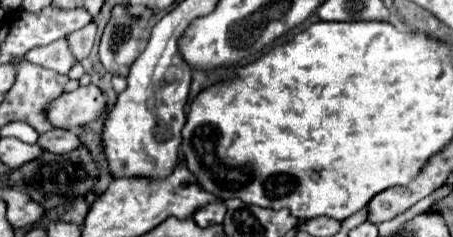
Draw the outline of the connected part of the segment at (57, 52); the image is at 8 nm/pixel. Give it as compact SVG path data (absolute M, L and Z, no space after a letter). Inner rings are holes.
M59 38L47 46L39 46L33 48L31 52L27 52L25 56L31 64L39 64L39 66L47 66L53 72L63 72L67 74L71 70L71 66L77 62L73 58L73 52L69 48L67 38Z

